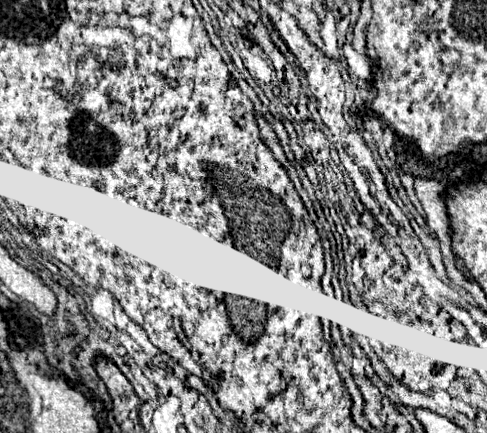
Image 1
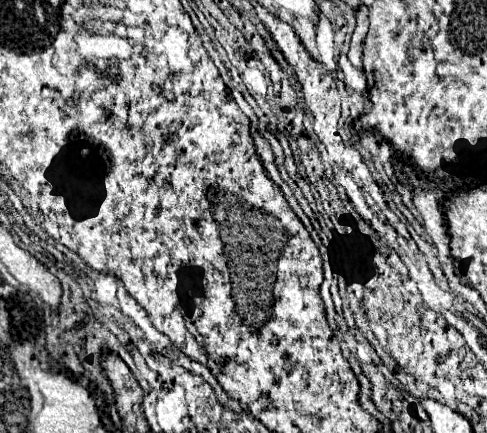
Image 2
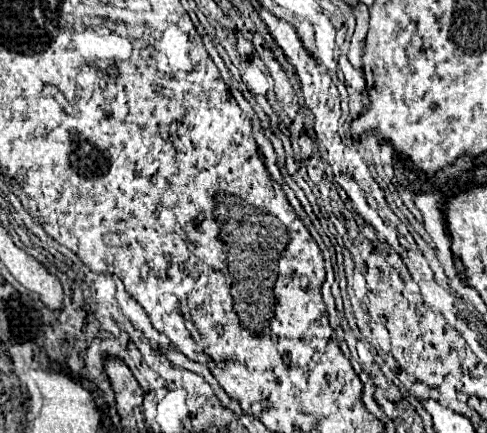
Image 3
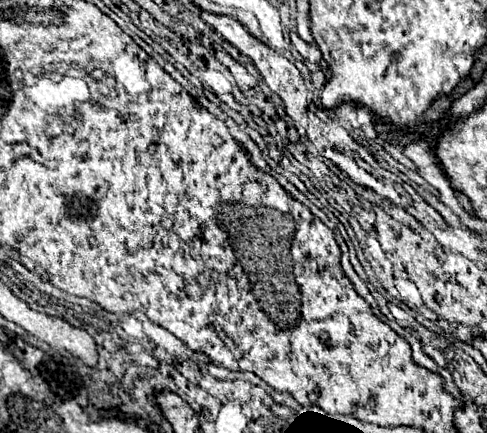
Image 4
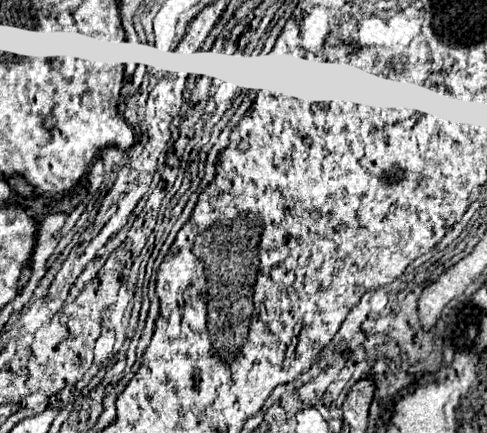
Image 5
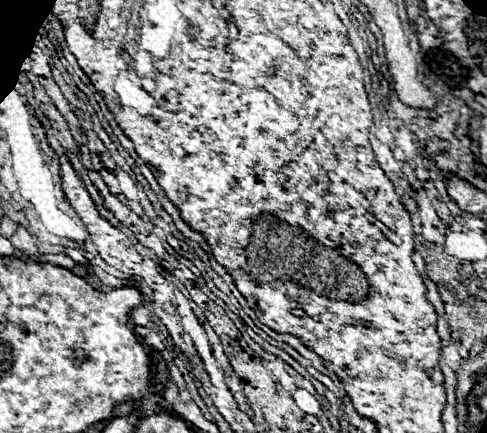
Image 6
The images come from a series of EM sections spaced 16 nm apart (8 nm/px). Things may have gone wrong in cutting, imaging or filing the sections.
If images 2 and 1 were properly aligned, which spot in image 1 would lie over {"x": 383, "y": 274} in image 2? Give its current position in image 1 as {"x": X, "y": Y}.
{"x": 385, "y": 267}

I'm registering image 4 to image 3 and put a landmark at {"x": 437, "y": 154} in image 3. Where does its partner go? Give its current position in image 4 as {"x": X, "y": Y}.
{"x": 411, "y": 101}

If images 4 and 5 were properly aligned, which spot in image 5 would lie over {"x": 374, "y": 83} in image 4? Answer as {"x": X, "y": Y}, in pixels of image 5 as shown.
{"x": 76, "y": 140}

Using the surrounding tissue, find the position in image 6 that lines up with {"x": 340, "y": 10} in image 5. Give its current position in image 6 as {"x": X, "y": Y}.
{"x": 126, "y": 64}

